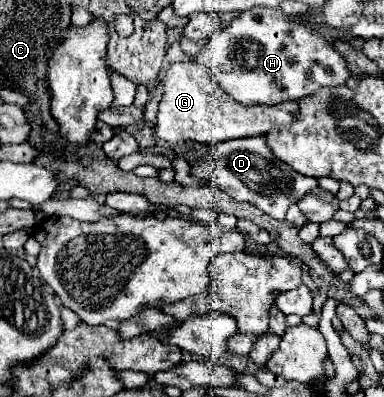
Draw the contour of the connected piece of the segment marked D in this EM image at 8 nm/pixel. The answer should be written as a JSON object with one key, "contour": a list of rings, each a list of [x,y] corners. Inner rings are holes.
{"contour":[[[262,136],[228,140],[212,152],[208,152],[208,148],[204,146],[194,146],[188,148],[186,160],[192,162],[190,172],[196,178],[208,178],[212,182],[218,182],[218,188],[228,196],[240,202],[250,202],[276,220],[284,220],[286,210],[318,186],[316,178],[300,176],[300,172],[288,168],[288,164],[280,164],[280,160],[272,156],[272,150]]]}

